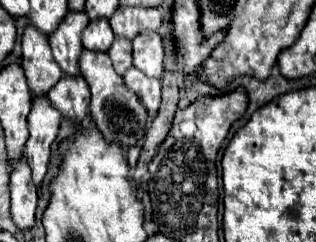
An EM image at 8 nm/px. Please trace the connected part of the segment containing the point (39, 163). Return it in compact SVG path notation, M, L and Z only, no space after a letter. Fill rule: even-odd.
M40 96L32 100L32 110L28 114L28 128L30 138L24 148L26 162L32 170L32 182L40 190L42 180L48 172L50 156L52 156L52 144L58 138L60 128L60 114L48 104L46 96Z

